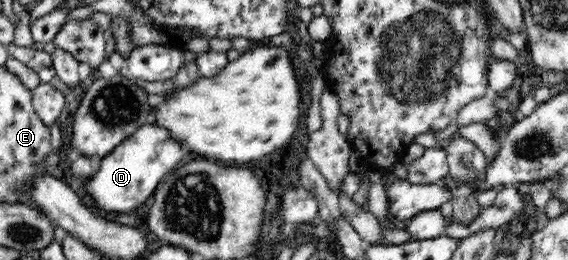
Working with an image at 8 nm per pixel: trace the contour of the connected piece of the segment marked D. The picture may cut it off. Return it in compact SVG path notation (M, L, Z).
M154 123L140 126L132 136L100 158L98 167L86 182L86 195L92 204L109 214L131 214L139 210L159 186L159 181L185 158L187 151L169 133Z

